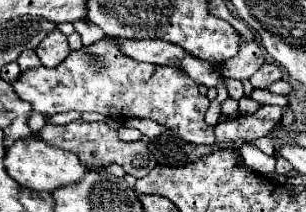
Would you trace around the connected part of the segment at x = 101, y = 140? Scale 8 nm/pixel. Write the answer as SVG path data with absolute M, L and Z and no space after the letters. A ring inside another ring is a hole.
M79 119L79 121L71 121L67 125L47 123L39 131L39 137L51 147L59 147L59 149L75 153L81 159L81 165L85 165L85 167L107 167L109 163L115 161L125 169L125 173L135 175L135 177L145 177L157 165L154 155L151 155L151 151L141 141L133 141L133 143L121 141L113 133L113 129L109 129L103 121L87 123L87 121Z

